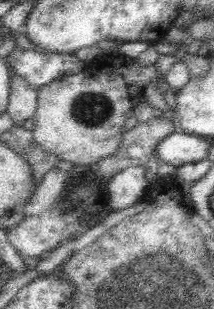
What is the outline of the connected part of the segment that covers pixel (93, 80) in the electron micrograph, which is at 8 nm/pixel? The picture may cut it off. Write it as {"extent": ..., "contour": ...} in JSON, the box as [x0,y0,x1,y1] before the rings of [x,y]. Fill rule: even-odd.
{"extent":[32,56,171,167],"contour":[[[123,56],[123,62],[111,60],[111,64],[95,70],[91,74],[91,68],[85,72],[79,71],[75,74],[64,76],[63,78],[53,80],[45,86],[37,89],[37,108],[34,112],[32,136],[35,143],[41,146],[45,151],[57,156],[59,161],[67,161],[76,165],[76,167],[91,166],[99,162],[105,156],[113,155],[122,142],[121,127],[125,120],[132,115],[132,110],[143,101],[144,88],[149,83],[161,83],[161,95],[167,94],[171,88],[166,84],[164,76],[160,76],[155,63],[140,64],[136,58],[128,60]]]}

